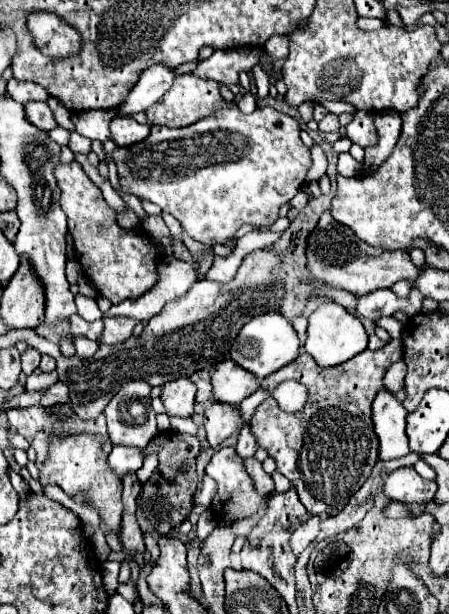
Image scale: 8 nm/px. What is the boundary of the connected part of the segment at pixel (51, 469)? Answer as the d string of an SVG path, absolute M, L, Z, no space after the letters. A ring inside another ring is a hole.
M51 434L47 460L41 466L39 482L41 482L41 486L57 484L71 498L75 498L79 492L87 492L89 494L87 504L97 508L99 516L109 524L109 528L113 532L119 530L119 522L121 522L121 514L123 514L123 502L121 502L123 482L117 474L111 474L111 468L107 466L101 436L95 436L95 434L55 436L55 434Z

